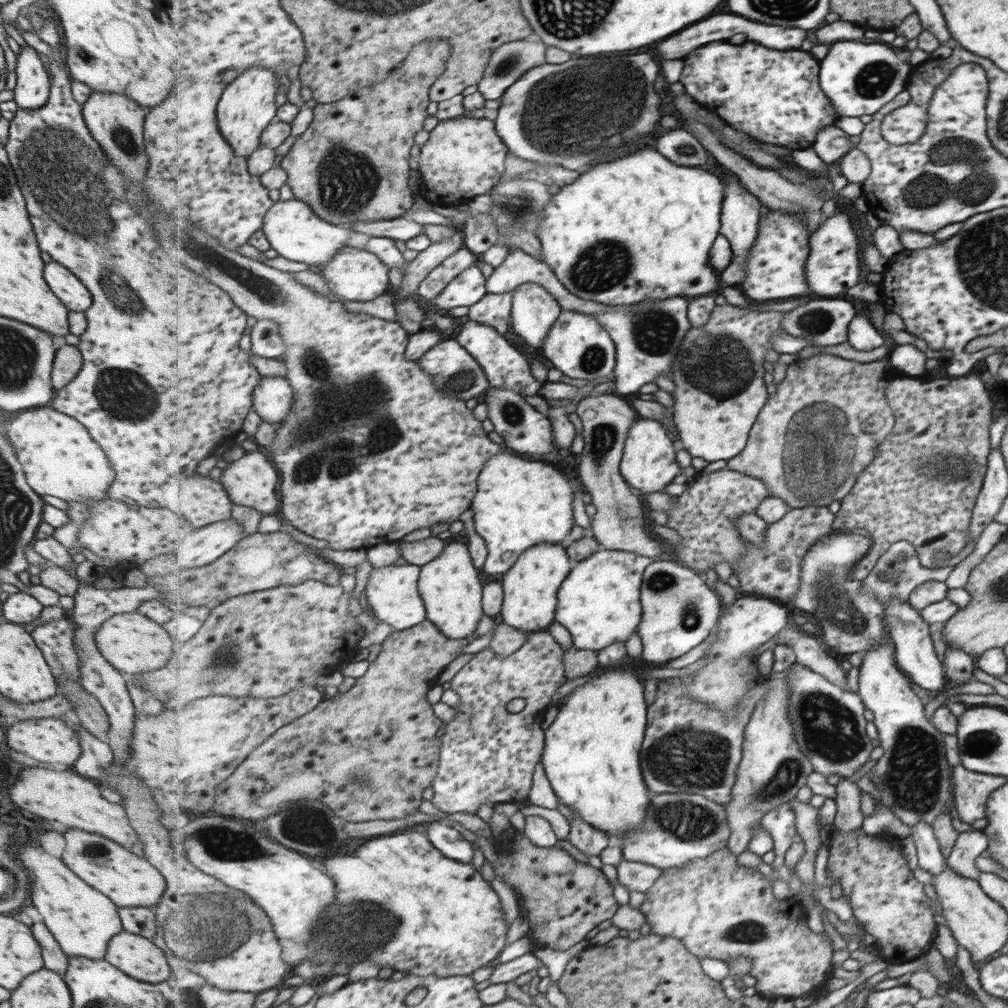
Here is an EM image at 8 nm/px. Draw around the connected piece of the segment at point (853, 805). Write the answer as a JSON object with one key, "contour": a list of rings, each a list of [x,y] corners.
{"contour":[[[842,777],[836,784],[836,818],[834,827],[843,834],[851,834],[862,828],[863,816],[859,811],[860,789],[853,781]]]}

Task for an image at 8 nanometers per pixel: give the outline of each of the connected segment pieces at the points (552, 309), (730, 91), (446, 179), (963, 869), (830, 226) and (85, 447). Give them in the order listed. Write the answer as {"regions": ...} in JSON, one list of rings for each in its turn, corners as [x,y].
{"regions":[[[[536,282],[518,286],[513,296],[512,328],[527,345],[541,352],[564,309],[547,288]]],[[[711,42],[697,48],[685,58],[685,70],[681,82],[686,92],[701,107],[723,118],[726,125],[735,131],[745,133],[761,143],[776,144],[791,150],[812,147],[815,138],[825,126],[837,122],[837,107],[820,85],[820,60],[801,49],[777,52],[755,42],[745,42],[741,46]]],[[[465,115],[439,121],[430,131],[430,140],[416,155],[421,183],[419,192],[433,204],[473,202],[479,194],[488,194],[505,174],[509,149],[499,138],[495,120],[472,119]]],[[[980,831],[961,832],[955,838],[951,854],[946,858],[947,866],[963,878],[979,880],[979,869],[975,867],[975,858],[987,847],[987,837]]],[[[834,214],[812,234],[810,239],[812,251],[806,264],[808,287],[812,292],[822,297],[837,296],[839,292],[855,286],[861,276],[861,262],[859,262],[859,244],[849,226],[847,215]]],[[[47,406],[31,408],[12,415],[5,425],[5,437],[14,448],[27,486],[40,497],[47,494],[65,502],[91,501],[92,504],[108,498],[106,492],[116,474],[80,422]]]]}

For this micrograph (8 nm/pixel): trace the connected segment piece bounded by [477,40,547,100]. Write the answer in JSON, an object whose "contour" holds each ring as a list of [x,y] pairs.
{"contour":[[[515,40],[503,44],[492,54],[477,90],[487,100],[501,98],[523,74],[547,63],[546,52],[547,46],[541,40]]]}

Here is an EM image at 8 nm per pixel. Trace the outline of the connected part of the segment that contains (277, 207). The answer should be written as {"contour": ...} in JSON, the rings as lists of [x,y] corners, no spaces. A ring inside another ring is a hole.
{"contour":[[[297,198],[274,201],[264,218],[263,232],[273,249],[286,259],[304,262],[310,268],[320,269],[349,244],[355,230],[323,220],[310,204]]]}

